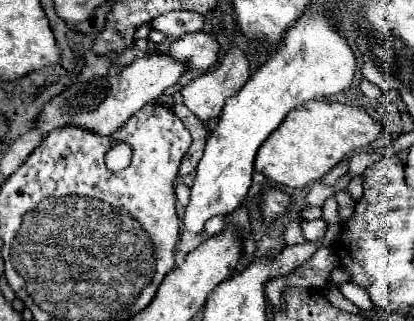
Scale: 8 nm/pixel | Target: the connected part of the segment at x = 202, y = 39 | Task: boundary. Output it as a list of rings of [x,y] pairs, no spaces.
[[[188,32],[170,46],[170,56],[176,60],[184,60],[188,66],[206,70],[218,60],[220,54],[220,42],[210,32]]]

